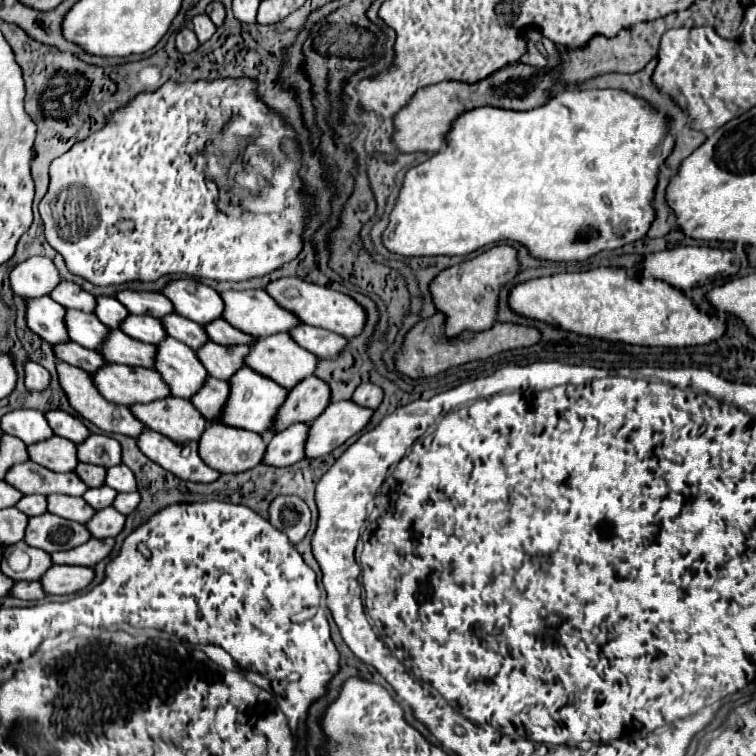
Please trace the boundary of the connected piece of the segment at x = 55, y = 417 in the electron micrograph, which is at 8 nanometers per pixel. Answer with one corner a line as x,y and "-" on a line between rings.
47,411
45,417
47,417
51,429
55,431
55,435
65,437
73,443
81,443
91,435
91,431
85,427
85,423
79,417
69,415
67,411

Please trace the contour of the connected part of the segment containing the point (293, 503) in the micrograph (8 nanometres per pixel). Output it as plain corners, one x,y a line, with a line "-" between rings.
277,497
271,503
271,525
283,531
291,543
301,543
311,529
311,511
299,497

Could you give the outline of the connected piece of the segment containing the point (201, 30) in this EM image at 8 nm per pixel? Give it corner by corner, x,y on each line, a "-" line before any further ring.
201,13
201,15
195,15
195,17
193,17
193,31
195,31
199,43
205,43
207,39
211,39
211,35
215,33
215,29
217,29
217,27
215,27
213,21
207,17
207,13

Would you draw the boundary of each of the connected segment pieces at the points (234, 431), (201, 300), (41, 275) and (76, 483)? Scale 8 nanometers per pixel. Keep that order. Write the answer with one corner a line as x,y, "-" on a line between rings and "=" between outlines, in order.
225,423
207,425
201,437
201,459
219,473
243,473
261,465
265,449
261,435
=
181,279
173,281
163,289
165,297
171,297
175,301
175,311
191,321
197,321
199,325
209,325
211,321
223,317
225,301
221,295
195,279
=
31,257
19,263
11,271
9,279
13,293
27,299
45,297
61,283
61,275
55,263
47,257
=
33,461
11,467
5,477
7,483
23,491
25,495
41,493
63,493
63,495
83,495
89,487
77,477
77,473
55,473

